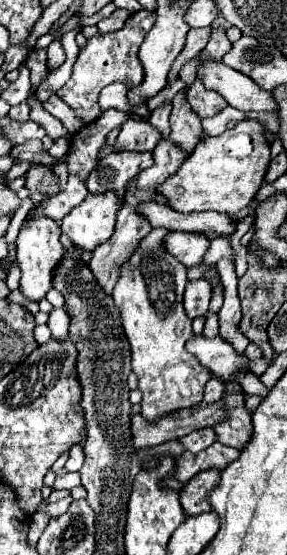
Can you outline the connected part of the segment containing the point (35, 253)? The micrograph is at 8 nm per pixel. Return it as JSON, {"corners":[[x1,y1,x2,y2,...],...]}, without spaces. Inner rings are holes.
{"corners":[[35,217,31,221,25,221,19,237,17,237,17,265,21,269,21,281,19,281,19,291,27,301,39,303,51,289,53,289,53,277,55,269,59,267,65,249,59,241,59,227,55,221,49,217]]}

